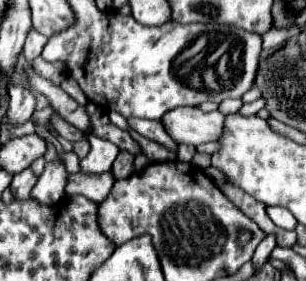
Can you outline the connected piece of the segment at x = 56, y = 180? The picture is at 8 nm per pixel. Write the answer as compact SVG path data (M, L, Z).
M61 162L45 164L43 174L39 176L35 188L31 190L31 198L37 200L41 206L57 206L61 204L65 196L65 182L67 182L67 170Z

